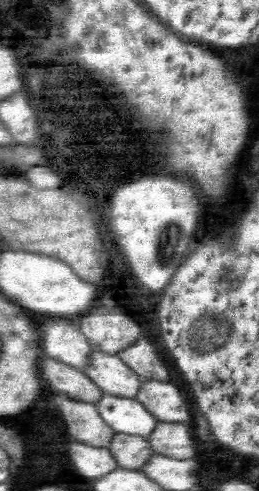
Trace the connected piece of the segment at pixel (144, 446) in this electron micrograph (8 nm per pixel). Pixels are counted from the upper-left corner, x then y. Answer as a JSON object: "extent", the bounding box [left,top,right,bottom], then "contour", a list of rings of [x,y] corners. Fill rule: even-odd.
{"extent":[108,433,154,471],"contour":[[[122,433],[113,434],[108,450],[118,467],[137,471],[141,470],[150,455],[154,455],[147,439]]]}

